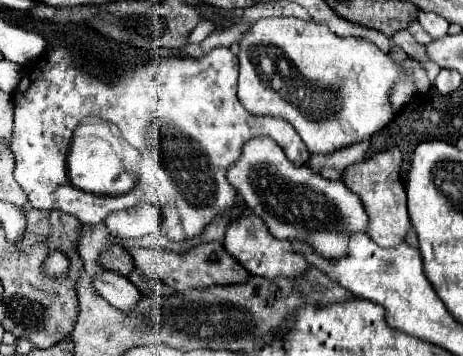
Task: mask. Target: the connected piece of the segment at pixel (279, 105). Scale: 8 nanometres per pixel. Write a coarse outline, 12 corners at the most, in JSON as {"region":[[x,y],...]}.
{"region":[[266,18],[240,42],[238,98],[310,154],[370,140],[428,74],[366,38]]}

